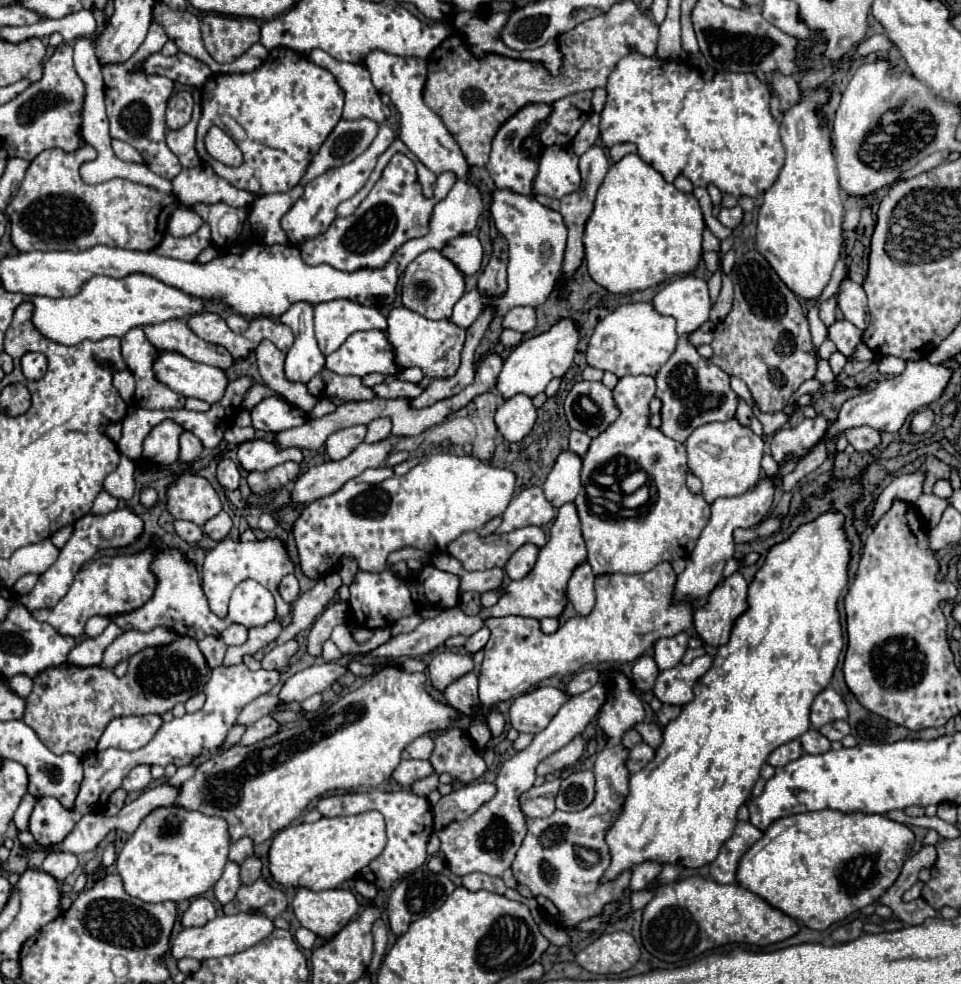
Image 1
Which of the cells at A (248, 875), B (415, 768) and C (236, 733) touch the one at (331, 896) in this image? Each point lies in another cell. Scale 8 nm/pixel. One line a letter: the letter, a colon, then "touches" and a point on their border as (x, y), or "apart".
A: apart
B: apart
C: apart

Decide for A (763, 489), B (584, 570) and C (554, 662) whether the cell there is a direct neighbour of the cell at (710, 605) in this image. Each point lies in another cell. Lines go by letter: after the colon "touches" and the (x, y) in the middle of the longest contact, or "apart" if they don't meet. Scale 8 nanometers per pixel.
A: touches (710, 591)
B: apart
C: touches (692, 617)

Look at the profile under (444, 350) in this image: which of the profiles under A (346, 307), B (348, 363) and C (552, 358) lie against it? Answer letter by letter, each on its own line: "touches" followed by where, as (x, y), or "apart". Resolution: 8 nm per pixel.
A: touches (386, 323)
B: touches (391, 350)
C: apart

